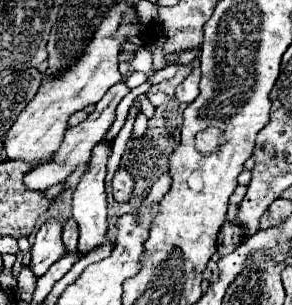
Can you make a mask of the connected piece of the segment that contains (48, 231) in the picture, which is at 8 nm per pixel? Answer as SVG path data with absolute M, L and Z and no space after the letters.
M56 220L44 222L32 246L32 264L30 264L32 274L40 278L64 254L66 254L66 248L62 244L62 224Z

